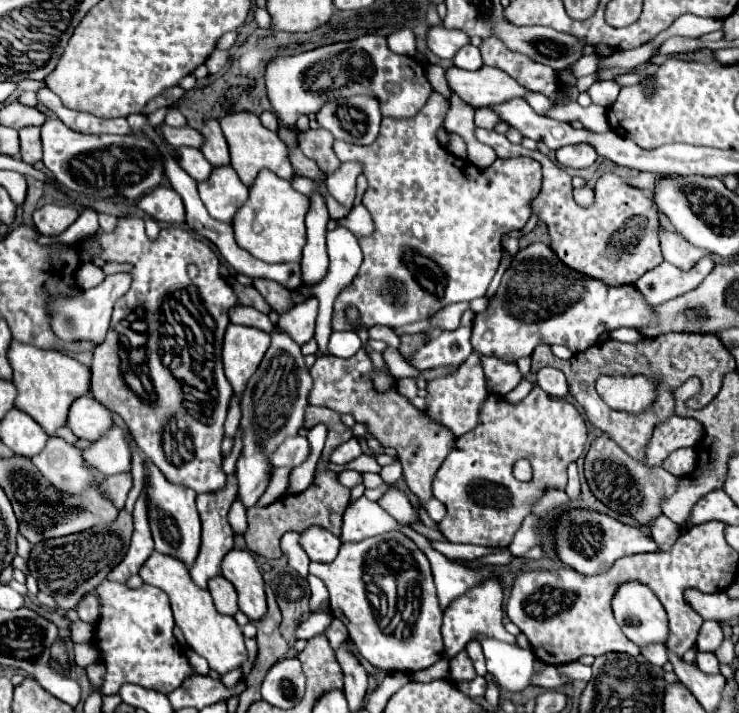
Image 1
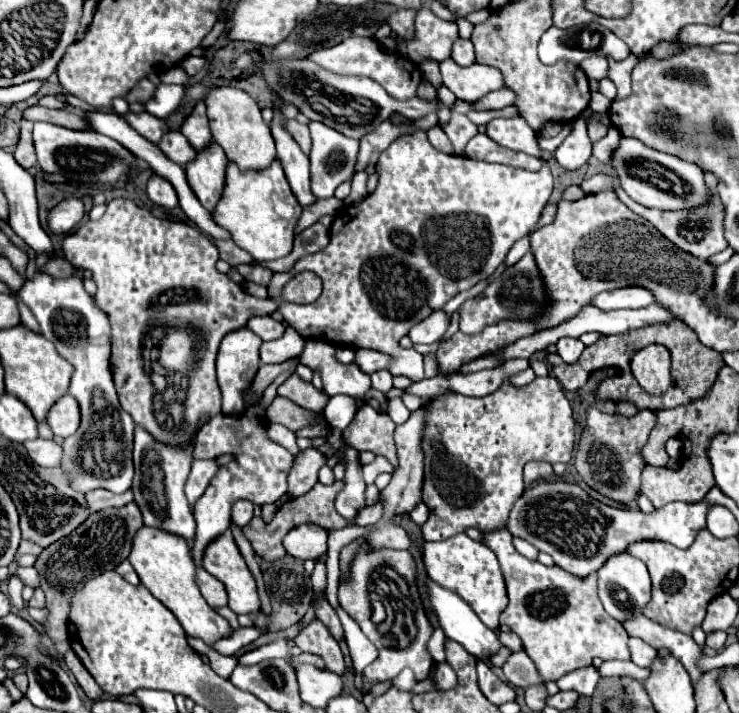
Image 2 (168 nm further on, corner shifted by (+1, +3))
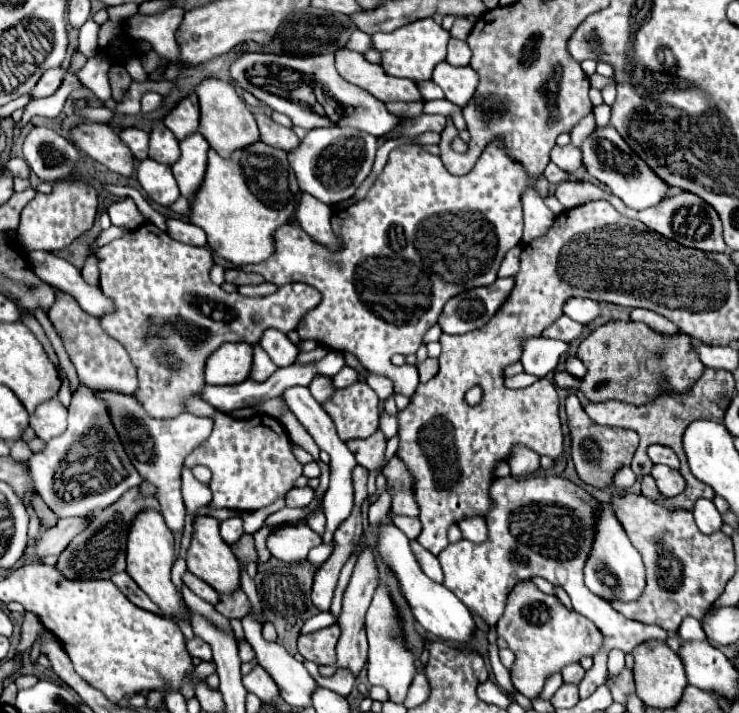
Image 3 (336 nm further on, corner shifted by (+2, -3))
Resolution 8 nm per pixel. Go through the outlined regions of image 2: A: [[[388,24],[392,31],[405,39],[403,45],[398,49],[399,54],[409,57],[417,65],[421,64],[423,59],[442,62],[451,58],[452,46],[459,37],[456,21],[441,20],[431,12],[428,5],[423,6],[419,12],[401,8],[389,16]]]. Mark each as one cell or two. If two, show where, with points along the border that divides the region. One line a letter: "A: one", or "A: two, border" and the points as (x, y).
A: two, border (417, 12), (414, 17), (414, 37), (405, 40)

